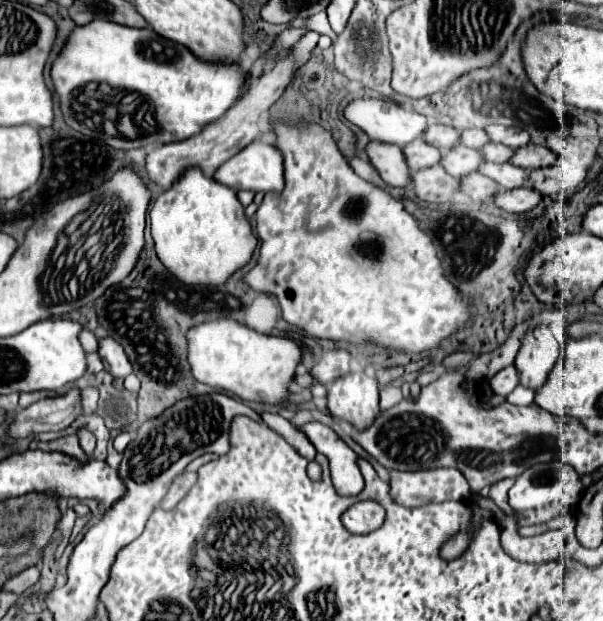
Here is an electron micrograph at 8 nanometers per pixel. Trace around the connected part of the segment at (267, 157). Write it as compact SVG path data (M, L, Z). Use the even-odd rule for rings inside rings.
M264 142L248 144L236 158L216 170L214 178L234 190L280 192L284 188L284 158L276 146Z

